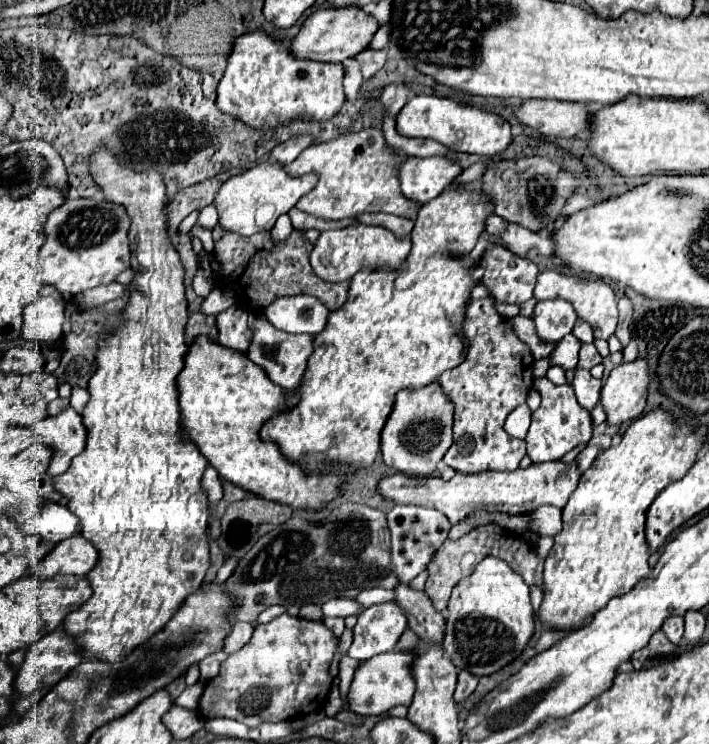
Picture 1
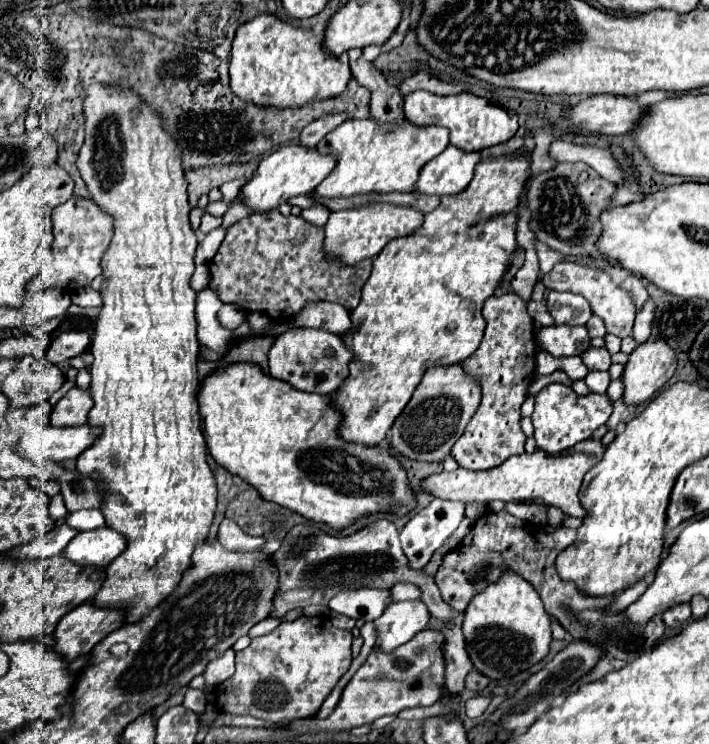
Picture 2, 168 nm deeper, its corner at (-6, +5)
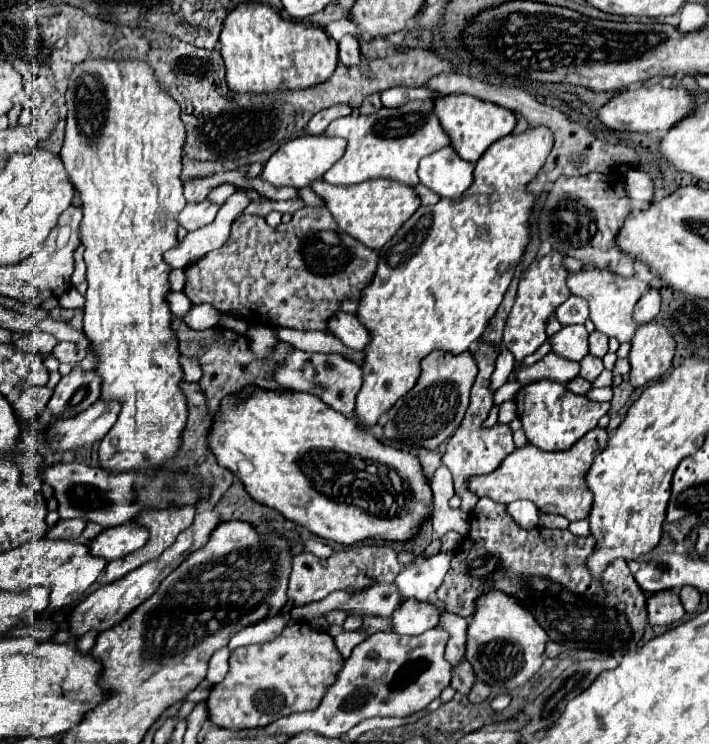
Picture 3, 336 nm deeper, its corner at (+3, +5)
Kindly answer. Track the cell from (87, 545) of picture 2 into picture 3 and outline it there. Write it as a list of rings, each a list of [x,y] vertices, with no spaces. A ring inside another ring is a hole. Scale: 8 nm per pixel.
[[[135,521],[103,529],[97,539],[89,543],[89,549],[95,557],[103,557],[107,561],[125,557],[127,553],[133,553],[135,549],[141,549],[149,539],[149,531],[145,531],[141,525],[135,525]]]

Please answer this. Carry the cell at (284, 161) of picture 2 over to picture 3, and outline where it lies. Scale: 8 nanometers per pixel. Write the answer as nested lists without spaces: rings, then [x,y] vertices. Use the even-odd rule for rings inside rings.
[[[303,135],[303,137],[297,137],[293,141],[287,141],[285,145],[281,145],[279,151],[271,155],[271,159],[265,163],[261,179],[269,181],[275,187],[283,187],[283,185],[307,187],[315,179],[321,179],[323,173],[327,169],[331,169],[333,163],[337,163],[343,157],[345,147],[347,147],[347,141],[339,139],[339,137],[329,137],[329,135]]]

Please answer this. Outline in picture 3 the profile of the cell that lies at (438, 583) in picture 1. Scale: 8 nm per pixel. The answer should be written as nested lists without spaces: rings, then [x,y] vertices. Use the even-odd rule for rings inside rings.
[[[487,497],[479,499],[475,509],[471,511],[471,529],[473,529],[471,537],[463,541],[463,551],[457,551],[443,585],[437,589],[437,599],[439,603],[445,605],[443,609],[461,617],[469,617],[471,613],[475,613],[475,601],[483,593],[501,587],[501,591],[515,597],[523,607],[527,607],[533,613],[533,617],[545,629],[551,641],[563,643],[569,649],[591,649],[621,659],[627,651],[639,645],[647,623],[647,607],[645,607],[647,597],[639,589],[639,585],[635,585],[633,573],[629,571],[627,561],[623,559],[615,559],[603,571],[603,577],[599,577],[599,581],[595,581],[591,573],[587,573],[587,565],[583,565],[583,561],[587,561],[591,549],[595,549],[593,537],[575,537],[571,531],[547,529],[547,527],[527,531],[513,521],[503,503],[495,503]]]

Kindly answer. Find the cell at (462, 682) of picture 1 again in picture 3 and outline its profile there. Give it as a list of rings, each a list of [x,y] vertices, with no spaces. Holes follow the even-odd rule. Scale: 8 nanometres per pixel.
[[[477,681],[469,693],[471,703],[483,703],[491,695],[491,687],[487,687],[483,681]]]

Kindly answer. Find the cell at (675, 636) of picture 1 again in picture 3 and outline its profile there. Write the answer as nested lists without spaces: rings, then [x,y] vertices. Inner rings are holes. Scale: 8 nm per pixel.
[[[671,589],[653,593],[647,599],[647,621],[651,625],[671,625],[681,621],[685,615],[685,609],[679,601],[679,595]]]

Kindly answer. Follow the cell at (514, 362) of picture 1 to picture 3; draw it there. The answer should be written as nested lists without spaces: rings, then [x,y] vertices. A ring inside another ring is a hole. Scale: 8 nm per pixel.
[[[479,341],[477,349],[475,349],[475,361],[479,365],[479,373],[475,377],[475,383],[473,383],[473,389],[471,389],[471,405],[467,409],[467,415],[463,419],[463,423],[459,425],[459,429],[455,431],[455,435],[449,439],[447,443],[447,451],[443,455],[443,465],[453,473],[453,481],[455,481],[455,493],[463,499],[461,503],[461,509],[465,513],[471,513],[471,509],[477,505],[479,497],[475,493],[469,491],[467,483],[471,477],[477,477],[477,475],[485,475],[485,473],[491,473],[493,469],[497,469],[501,465],[501,461],[511,455],[515,451],[515,445],[513,445],[513,431],[509,429],[509,425],[493,425],[489,429],[483,429],[483,421],[487,419],[491,407],[493,407],[493,391],[489,391],[489,377],[495,369],[495,359],[497,359],[499,351],[489,345],[489,343],[483,343]]]

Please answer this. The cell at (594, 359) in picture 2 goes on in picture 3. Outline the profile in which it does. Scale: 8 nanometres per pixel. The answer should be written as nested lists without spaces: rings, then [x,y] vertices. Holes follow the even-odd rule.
[[[587,355],[583,357],[581,361],[581,377],[587,379],[587,381],[595,381],[595,377],[599,377],[599,373],[603,371],[603,361],[599,357],[593,357],[593,355]]]

